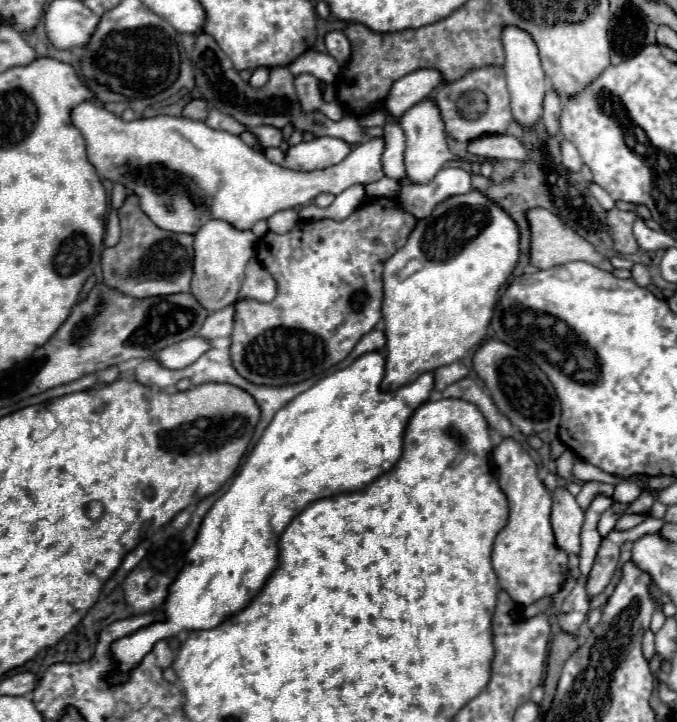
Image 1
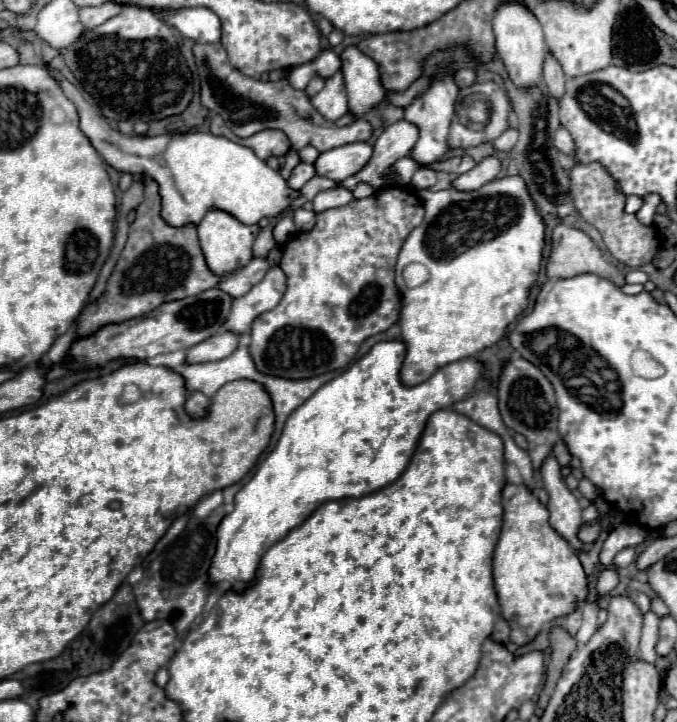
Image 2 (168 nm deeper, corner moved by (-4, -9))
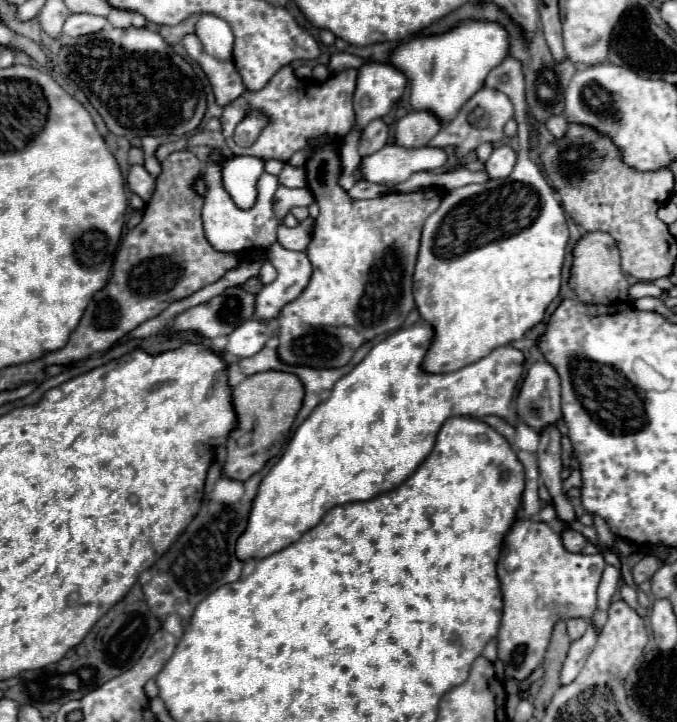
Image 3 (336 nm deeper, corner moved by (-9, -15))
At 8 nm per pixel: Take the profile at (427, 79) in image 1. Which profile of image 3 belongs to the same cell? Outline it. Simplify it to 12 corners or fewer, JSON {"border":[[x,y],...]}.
{"border":[[525,78],[505,180],[445,194],[413,272],[429,374],[543,320],[567,220],[527,152]]}

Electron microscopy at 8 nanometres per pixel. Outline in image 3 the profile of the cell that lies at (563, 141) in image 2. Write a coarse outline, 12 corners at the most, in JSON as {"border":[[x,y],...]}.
{"border":[[555,116],[547,122],[547,130],[555,138],[567,134],[567,120]]}

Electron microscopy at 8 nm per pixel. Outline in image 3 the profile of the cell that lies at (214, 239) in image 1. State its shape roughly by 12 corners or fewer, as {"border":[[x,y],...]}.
{"border":[[209,156],[205,238],[217,252],[271,246],[279,220],[271,206],[279,178],[265,172],[257,204],[239,210]]}

